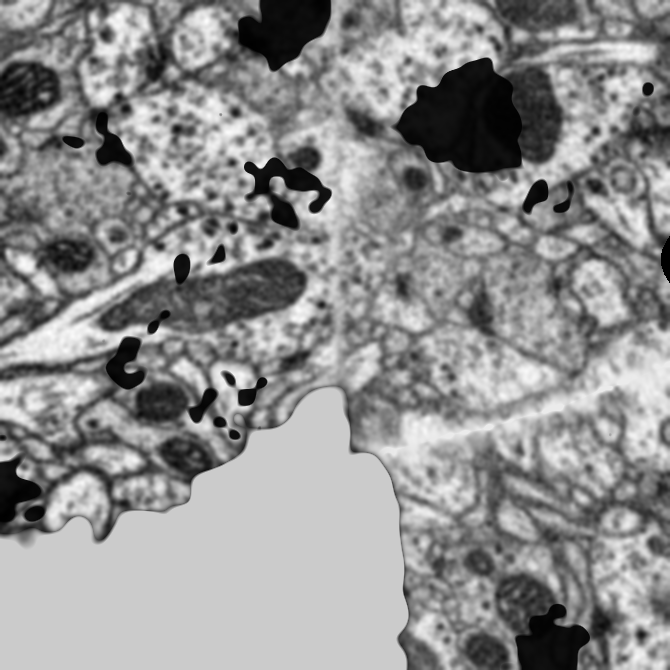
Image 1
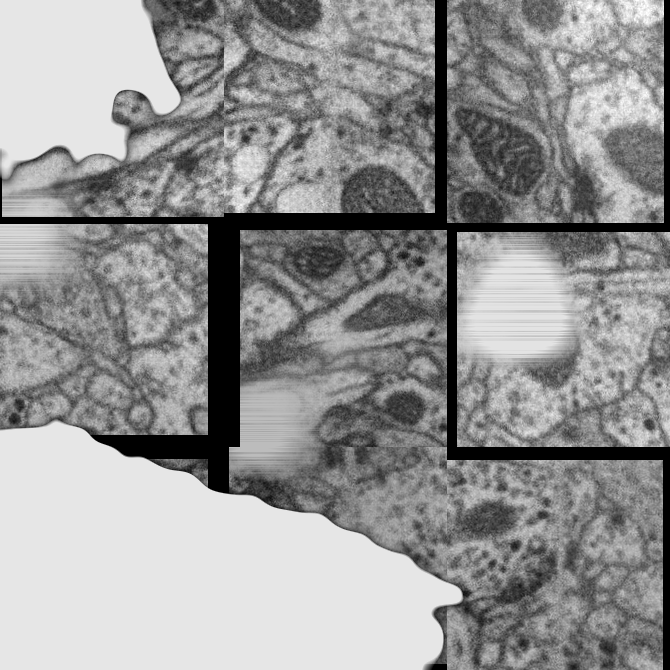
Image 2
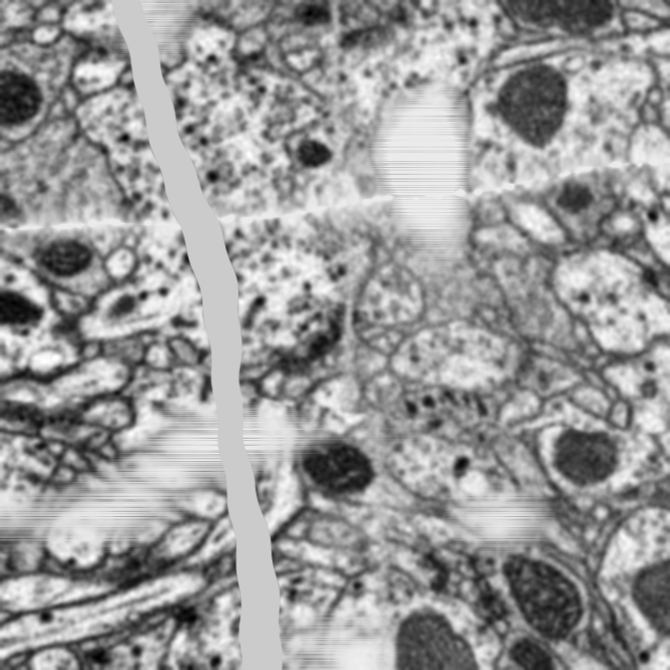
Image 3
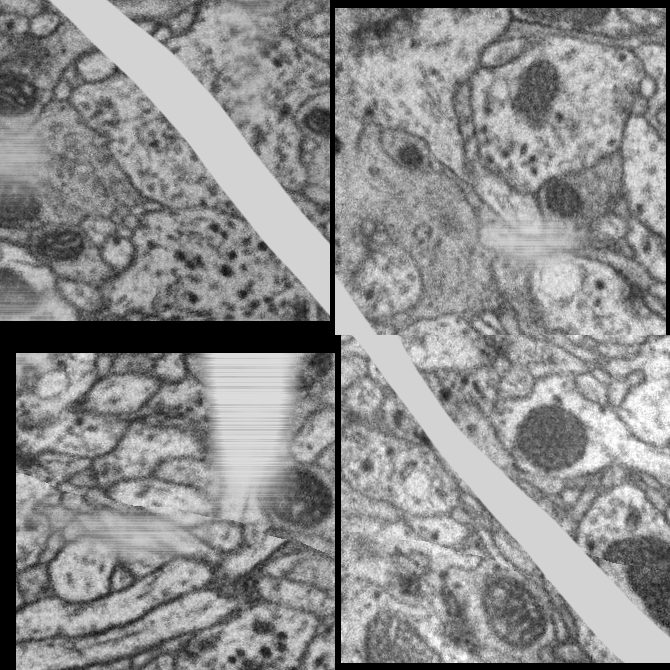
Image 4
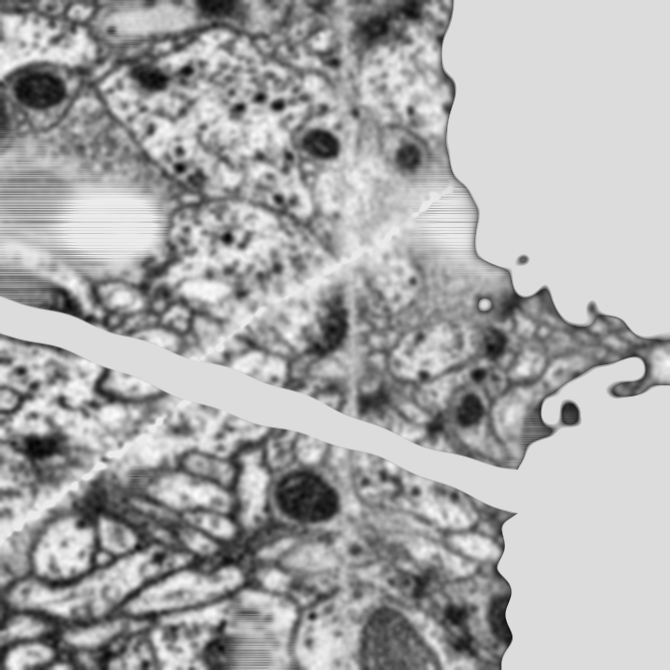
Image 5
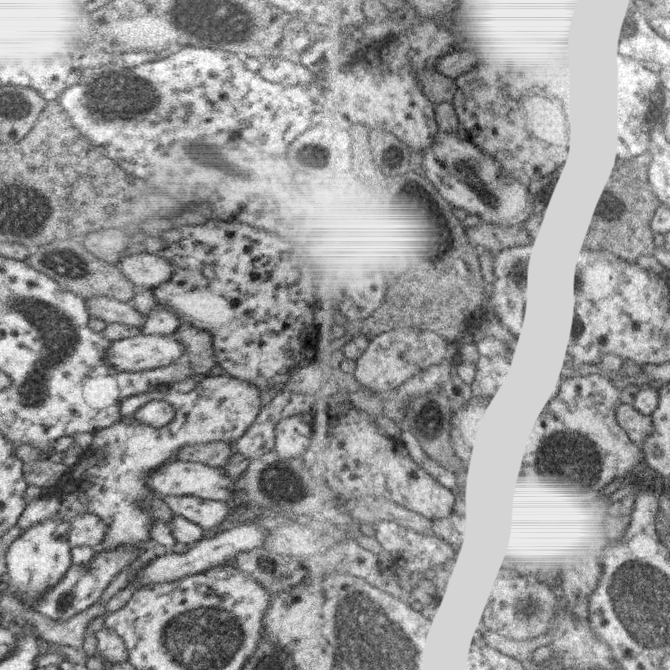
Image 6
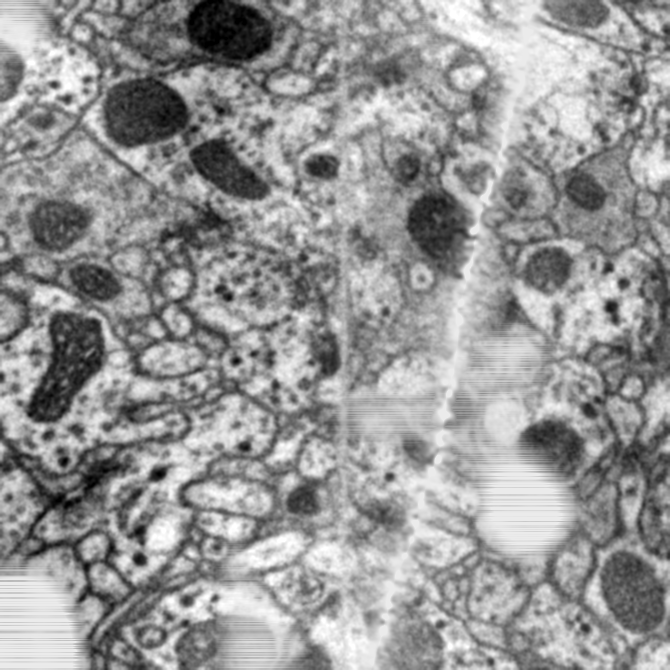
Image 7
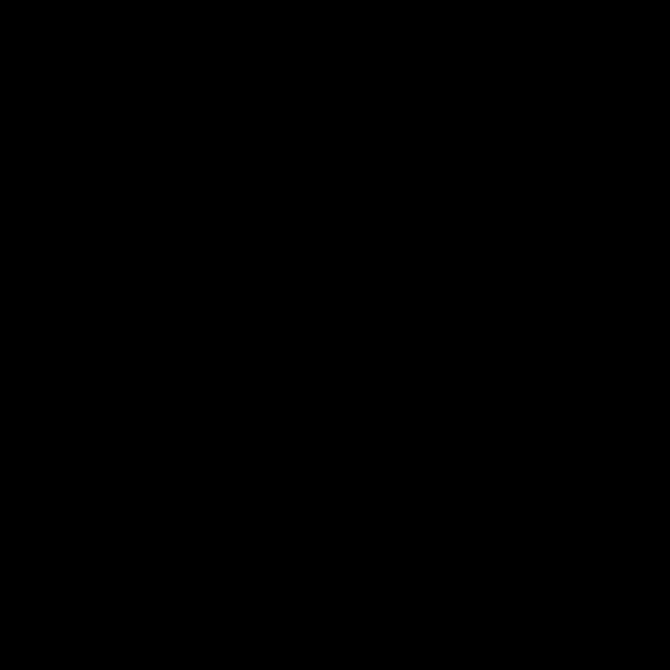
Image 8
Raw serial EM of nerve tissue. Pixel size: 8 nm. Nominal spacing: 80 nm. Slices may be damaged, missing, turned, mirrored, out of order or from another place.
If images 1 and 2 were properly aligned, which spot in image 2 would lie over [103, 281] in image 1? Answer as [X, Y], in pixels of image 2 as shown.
[349, 286]

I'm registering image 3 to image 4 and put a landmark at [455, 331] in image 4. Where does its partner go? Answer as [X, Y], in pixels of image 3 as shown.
[461, 335]

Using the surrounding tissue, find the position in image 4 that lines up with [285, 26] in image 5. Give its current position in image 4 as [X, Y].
[287, 7]

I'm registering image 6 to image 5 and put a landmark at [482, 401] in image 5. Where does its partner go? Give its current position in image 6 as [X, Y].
[446, 414]

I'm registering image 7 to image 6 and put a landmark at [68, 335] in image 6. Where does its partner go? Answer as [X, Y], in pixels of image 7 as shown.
[88, 348]

